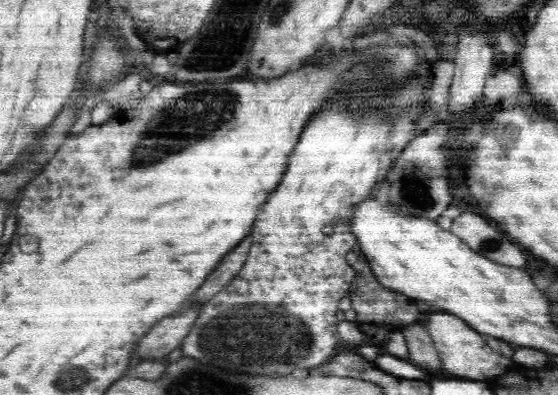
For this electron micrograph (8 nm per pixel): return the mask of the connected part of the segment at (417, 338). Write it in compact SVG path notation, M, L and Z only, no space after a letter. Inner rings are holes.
M418 319L410 326L403 327L401 331L408 347L409 361L425 369L441 367L441 359L437 355L438 351L433 347L432 337L429 337L425 326Z

